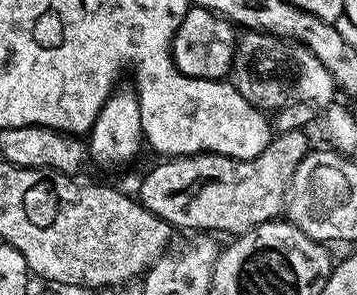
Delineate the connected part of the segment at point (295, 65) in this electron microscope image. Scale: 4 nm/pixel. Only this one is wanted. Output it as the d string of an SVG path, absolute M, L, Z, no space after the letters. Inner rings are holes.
M259 31L245 32L237 40L230 80L251 105L265 111L277 111L287 105L328 107L333 104L332 96L338 93L336 80L314 51L297 41Z

